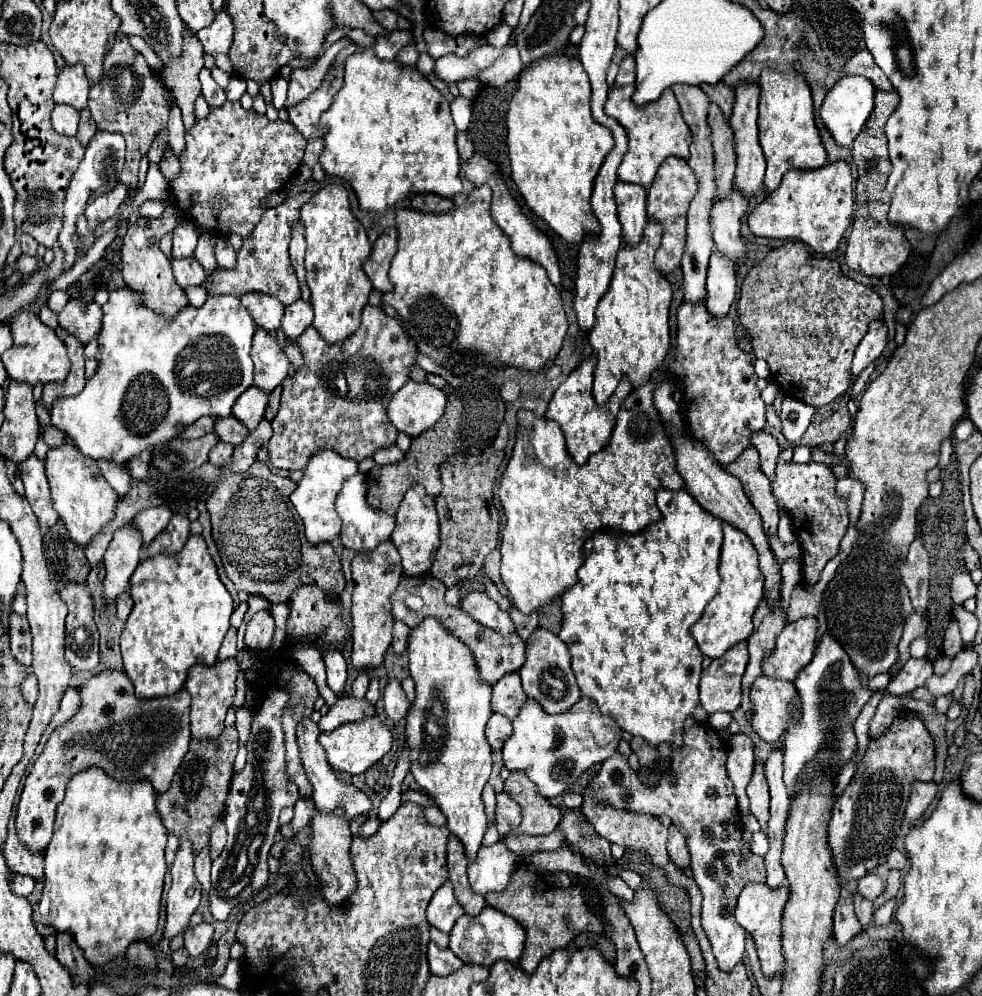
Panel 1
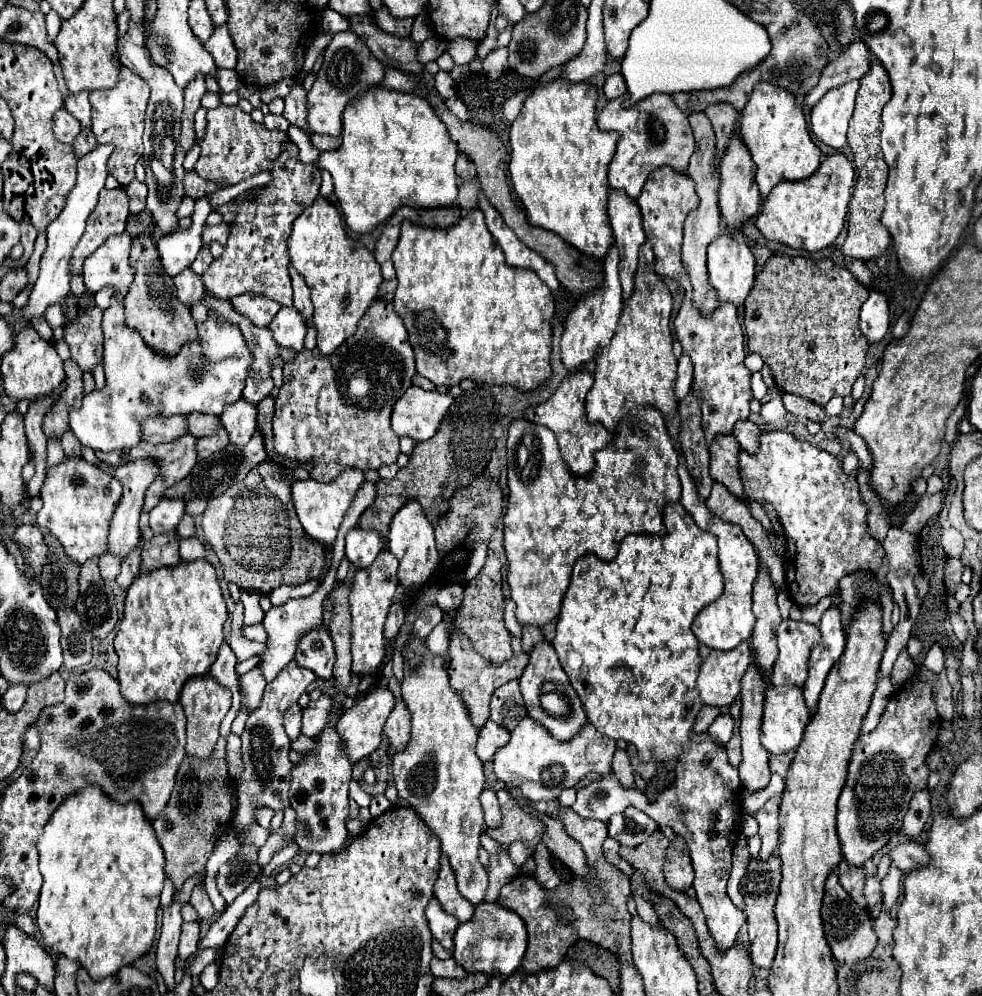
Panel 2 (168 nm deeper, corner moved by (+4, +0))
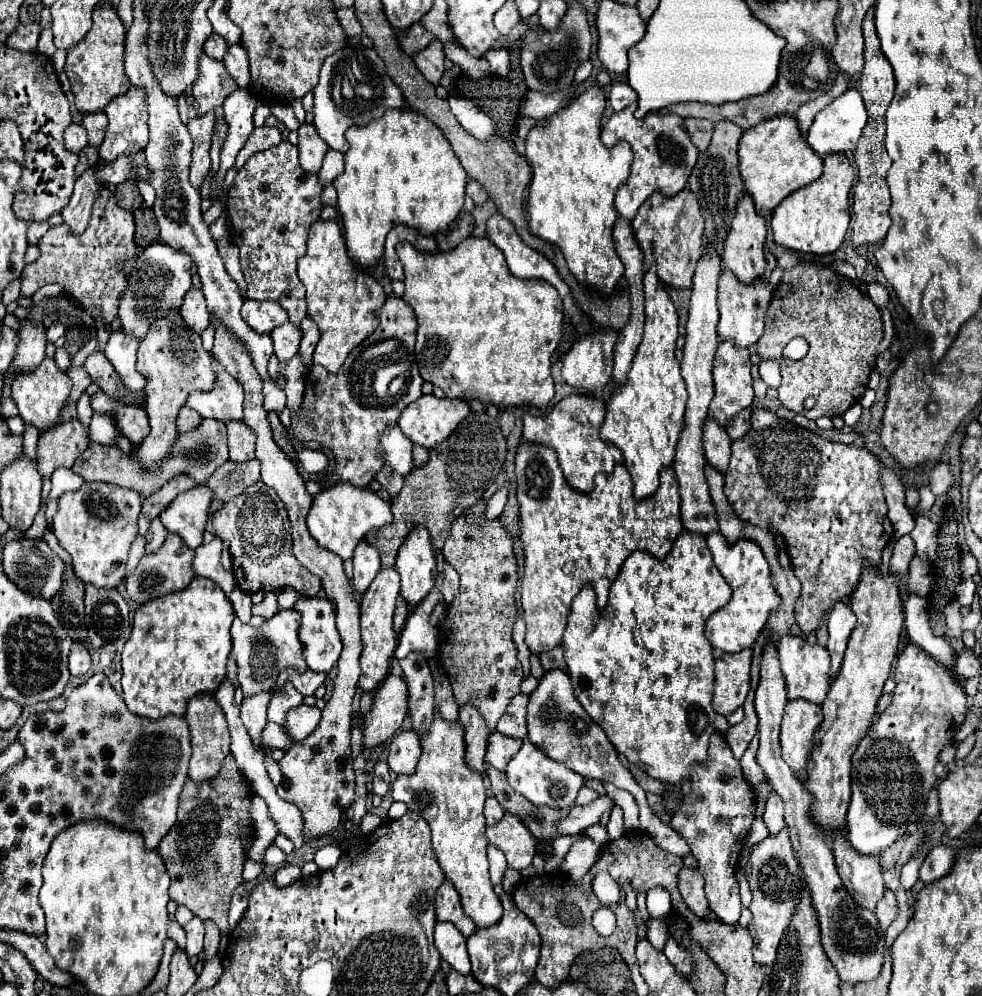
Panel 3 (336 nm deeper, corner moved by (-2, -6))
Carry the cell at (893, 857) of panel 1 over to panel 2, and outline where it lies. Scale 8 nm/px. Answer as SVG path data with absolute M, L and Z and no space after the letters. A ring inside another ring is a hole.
M907 841L907 843L897 845L895 849L889 851L889 857L891 857L891 863L895 867L899 867L905 875L911 869L917 869L917 867L921 867L921 865L925 865L929 861L929 855L925 853L923 845L913 843L913 841Z

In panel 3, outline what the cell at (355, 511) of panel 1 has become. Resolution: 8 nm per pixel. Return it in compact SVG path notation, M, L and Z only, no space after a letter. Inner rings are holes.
M361 541L361 545L357 545L355 555L353 555L353 571L355 571L355 575L351 579L353 589L359 593L365 593L365 589L371 585L371 581L375 579L379 569L381 567L379 567L377 549L373 549L365 541Z

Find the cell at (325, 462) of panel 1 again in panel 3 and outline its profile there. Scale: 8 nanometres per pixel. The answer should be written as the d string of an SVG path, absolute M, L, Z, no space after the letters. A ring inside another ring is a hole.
M339 483L313 497L313 507L307 517L309 533L317 539L319 545L337 553L341 559L351 559L357 543L373 527L383 527L393 521L391 503L383 501L377 493L369 489L357 489L349 483Z

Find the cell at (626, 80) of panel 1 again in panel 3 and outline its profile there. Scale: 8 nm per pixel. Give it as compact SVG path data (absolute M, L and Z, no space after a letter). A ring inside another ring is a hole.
M613 83L611 85L611 95L609 95L609 103L613 107L613 111L621 111L627 105L637 101L637 93L633 93L633 87L627 83Z

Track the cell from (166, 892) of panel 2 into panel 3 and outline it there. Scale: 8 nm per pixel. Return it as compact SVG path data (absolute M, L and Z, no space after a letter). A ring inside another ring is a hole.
M174 918L169 919L167 934L169 938L176 941L177 946L180 949L185 950L186 935L184 929L179 925L179 923L177 923Z

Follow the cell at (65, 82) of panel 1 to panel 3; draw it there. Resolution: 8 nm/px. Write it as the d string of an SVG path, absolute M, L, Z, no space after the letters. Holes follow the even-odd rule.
M101 111L101 113L89 113L89 115L85 115L83 117L83 127L87 129L87 133L89 133L89 145L93 145L93 147L99 147L99 143L103 141L103 137L105 137L105 129L107 129L107 117L105 117L105 113Z

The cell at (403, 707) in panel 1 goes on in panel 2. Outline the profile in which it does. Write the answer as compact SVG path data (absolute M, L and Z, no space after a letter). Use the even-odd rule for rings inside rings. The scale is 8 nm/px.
M397 699L387 723L385 723L385 735L389 737L391 743L391 751L399 751L405 747L405 743L409 741L409 711L405 709L403 699Z

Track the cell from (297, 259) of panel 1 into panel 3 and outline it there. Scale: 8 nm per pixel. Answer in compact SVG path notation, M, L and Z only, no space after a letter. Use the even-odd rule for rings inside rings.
M305 317L303 323L301 323L301 331L303 331L303 339L301 339L301 345L299 345L299 357L305 365L305 371L309 371L309 367L313 365L313 351L315 351L315 345L319 341L319 329L317 325L311 321L311 317Z

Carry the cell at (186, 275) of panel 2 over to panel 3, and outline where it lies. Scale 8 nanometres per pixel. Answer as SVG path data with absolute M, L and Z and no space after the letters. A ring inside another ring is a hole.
M189 289L189 293L185 295L183 307L181 307L181 317L185 319L185 323L189 325L189 329L193 333L203 333L207 329L209 321L209 311L205 305L205 297L201 293L201 289Z

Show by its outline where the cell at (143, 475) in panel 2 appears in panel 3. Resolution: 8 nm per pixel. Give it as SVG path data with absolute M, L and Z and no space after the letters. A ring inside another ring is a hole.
M171 313L167 319L157 319L145 339L139 343L137 351L137 371L147 379L147 415L149 418L149 437L139 447L139 463L157 465L169 453L173 439L179 435L175 427L175 417L181 405L185 405L189 393L213 389L217 375L211 367L211 355L201 347L201 337L185 327L179 313Z

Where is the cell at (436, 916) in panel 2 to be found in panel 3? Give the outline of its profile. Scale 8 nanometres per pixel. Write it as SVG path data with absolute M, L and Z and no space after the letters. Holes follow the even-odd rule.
M437 923L435 925L435 947L443 961L461 975L471 973L471 963L467 957L465 937L461 937L459 929L453 923Z

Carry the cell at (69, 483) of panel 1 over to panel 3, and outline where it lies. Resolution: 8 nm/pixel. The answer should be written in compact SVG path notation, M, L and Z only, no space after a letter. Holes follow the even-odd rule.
M83 483L79 491L61 495L51 529L59 539L59 545L71 555L73 571L83 583L103 589L115 589L121 583L129 547L137 537L139 513L141 495L117 485Z

